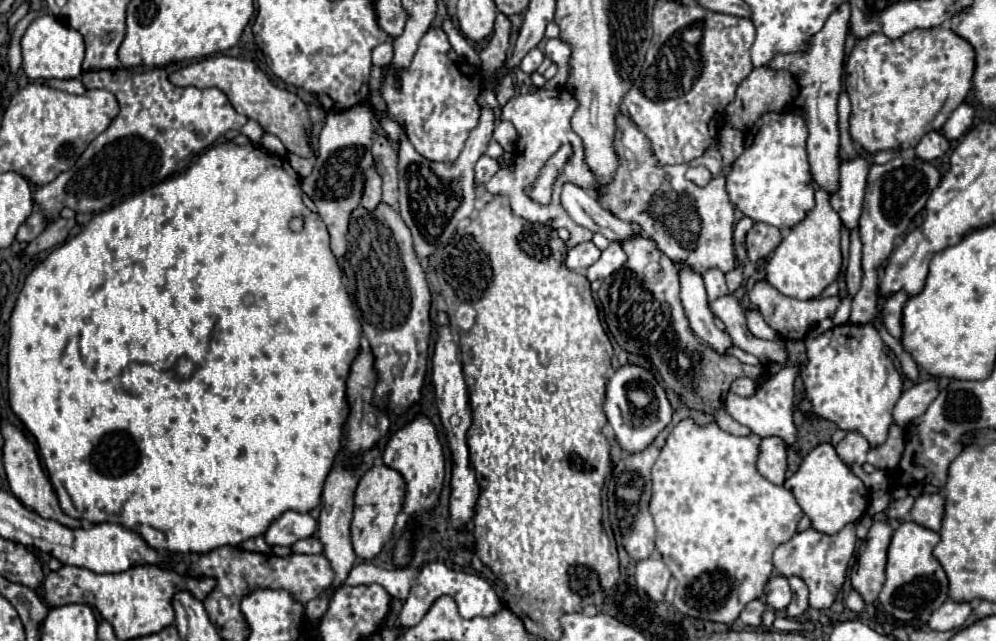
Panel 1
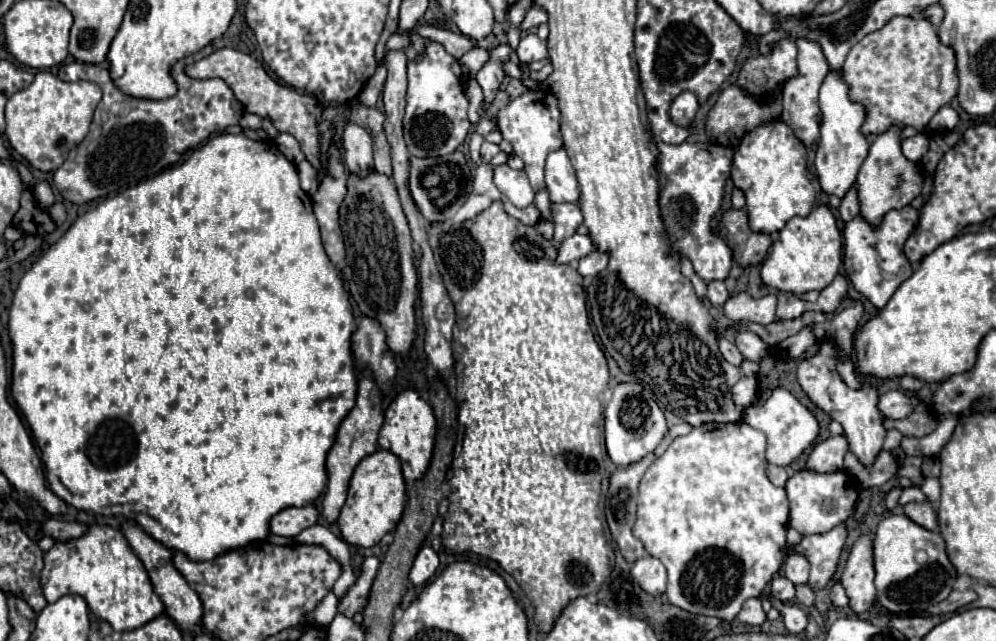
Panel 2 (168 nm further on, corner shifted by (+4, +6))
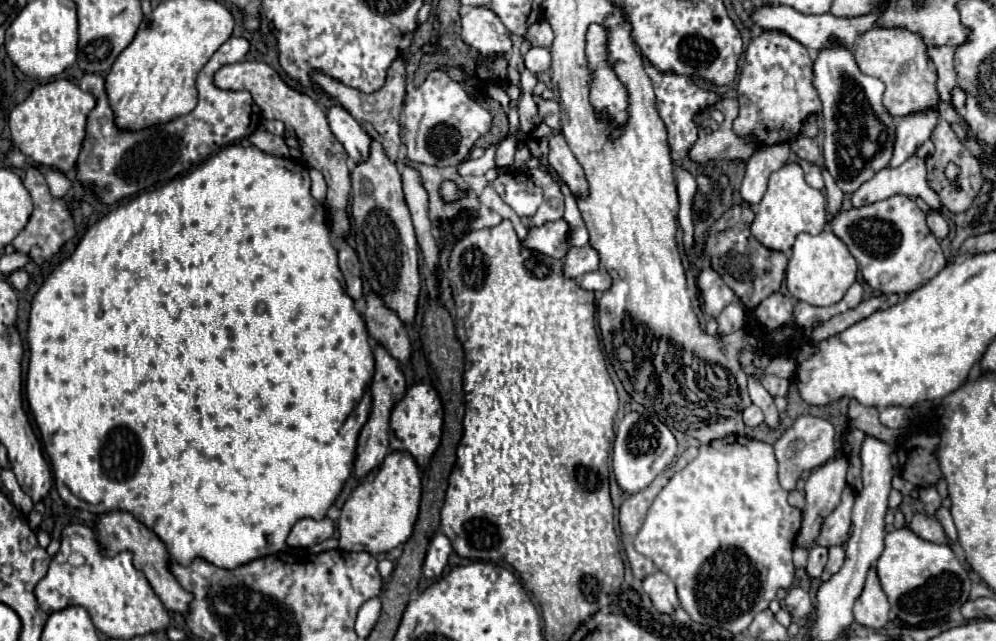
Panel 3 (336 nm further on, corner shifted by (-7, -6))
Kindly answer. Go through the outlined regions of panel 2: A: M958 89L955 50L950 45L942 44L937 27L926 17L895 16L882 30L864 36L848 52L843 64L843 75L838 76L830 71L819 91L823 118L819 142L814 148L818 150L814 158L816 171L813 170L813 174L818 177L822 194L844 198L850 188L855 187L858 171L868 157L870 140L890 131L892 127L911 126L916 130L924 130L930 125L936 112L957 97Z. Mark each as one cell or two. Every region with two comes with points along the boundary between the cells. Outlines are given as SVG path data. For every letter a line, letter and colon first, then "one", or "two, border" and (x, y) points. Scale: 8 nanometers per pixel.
A: two, border (842, 76), (849, 99), (859, 103), (865, 111), (860, 130), (869, 140)

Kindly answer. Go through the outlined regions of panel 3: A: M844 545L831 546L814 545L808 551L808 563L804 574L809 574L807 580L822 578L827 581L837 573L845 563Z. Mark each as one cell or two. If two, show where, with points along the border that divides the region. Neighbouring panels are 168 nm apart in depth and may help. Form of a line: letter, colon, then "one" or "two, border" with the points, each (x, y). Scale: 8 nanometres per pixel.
A: two, border (829, 548), (826, 563), (821, 577)

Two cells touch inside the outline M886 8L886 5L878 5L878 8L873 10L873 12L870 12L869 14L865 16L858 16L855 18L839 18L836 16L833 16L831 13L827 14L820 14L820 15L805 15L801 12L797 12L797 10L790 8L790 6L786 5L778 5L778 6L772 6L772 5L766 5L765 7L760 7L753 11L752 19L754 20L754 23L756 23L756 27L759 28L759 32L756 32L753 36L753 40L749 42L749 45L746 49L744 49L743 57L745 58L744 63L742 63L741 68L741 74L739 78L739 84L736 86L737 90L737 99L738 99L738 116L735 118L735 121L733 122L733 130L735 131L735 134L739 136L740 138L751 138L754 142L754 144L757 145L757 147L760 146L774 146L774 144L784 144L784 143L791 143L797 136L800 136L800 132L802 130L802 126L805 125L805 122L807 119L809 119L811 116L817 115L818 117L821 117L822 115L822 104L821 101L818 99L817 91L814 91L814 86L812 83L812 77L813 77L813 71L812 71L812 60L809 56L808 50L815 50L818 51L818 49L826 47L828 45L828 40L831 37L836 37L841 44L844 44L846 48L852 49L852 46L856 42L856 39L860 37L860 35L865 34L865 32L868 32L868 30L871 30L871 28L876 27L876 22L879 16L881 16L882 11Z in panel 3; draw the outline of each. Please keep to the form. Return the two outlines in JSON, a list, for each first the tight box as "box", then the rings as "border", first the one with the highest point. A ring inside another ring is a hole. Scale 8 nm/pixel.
[{"box":[752,5,886,50],"border":[[[766,5],[753,11],[752,19],[756,23],[756,27],[759,30],[776,29],[793,37],[797,42],[801,42],[808,50],[815,50],[826,47],[828,40],[831,37],[836,37],[841,44],[844,44],[846,48],[852,49],[852,46],[856,42],[856,39],[860,35],[865,34],[871,28],[876,27],[876,22],[882,11],[886,8],[886,5],[878,5],[878,8],[870,12],[865,16],[858,16],[855,18],[839,18],[833,16],[831,13],[820,15],[805,15],[797,10],[790,8],[786,5]]]},{"box":[733,29,822,147],"border":[[[765,29],[759,30],[753,36],[753,40],[749,42],[749,45],[746,49],[744,49],[743,57],[745,58],[744,63],[742,63],[741,74],[739,78],[739,84],[736,86],[737,90],[737,99],[738,99],[738,116],[735,118],[733,122],[733,130],[735,134],[740,138],[751,138],[754,144],[757,147],[760,146],[774,146],[774,144],[784,144],[784,143],[791,143],[797,136],[800,136],[800,132],[802,130],[802,126],[805,125],[807,119],[811,116],[817,115],[821,117],[822,115],[822,104],[821,101],[818,99],[817,91],[814,91],[814,86],[812,83],[813,71],[812,71],[812,60],[809,56],[809,51],[801,42],[797,42],[794,40],[793,37],[788,36],[787,34],[781,32],[780,30],[776,29]]]}]

